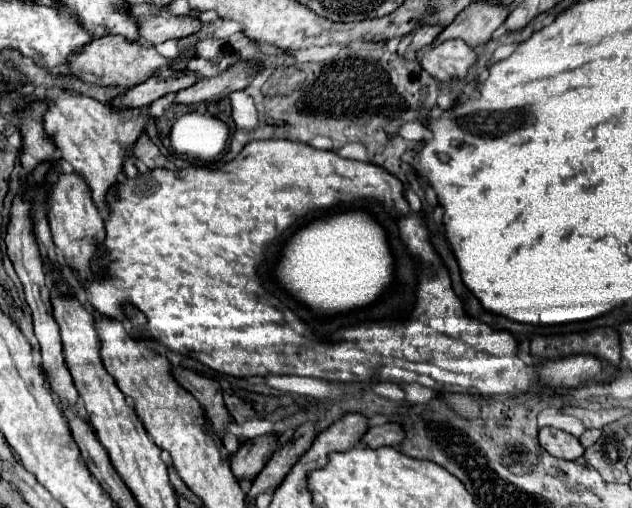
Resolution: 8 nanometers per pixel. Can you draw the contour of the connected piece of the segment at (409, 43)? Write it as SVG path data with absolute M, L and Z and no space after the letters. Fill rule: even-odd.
M423 26L419 30L413 30L409 36L403 36L401 42L399 42L399 48L397 48L397 54L399 56L407 56L409 52L419 52L427 46L433 44L435 36L441 32L439 26Z

